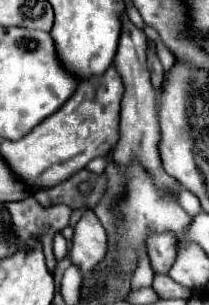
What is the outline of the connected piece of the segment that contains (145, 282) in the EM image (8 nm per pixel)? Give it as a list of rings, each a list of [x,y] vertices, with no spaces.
[[[142,253],[138,255],[138,265],[134,269],[134,277],[132,277],[132,289],[138,289],[138,287],[148,287],[152,285],[152,277],[154,277],[154,271],[150,267],[150,257],[148,253]]]

